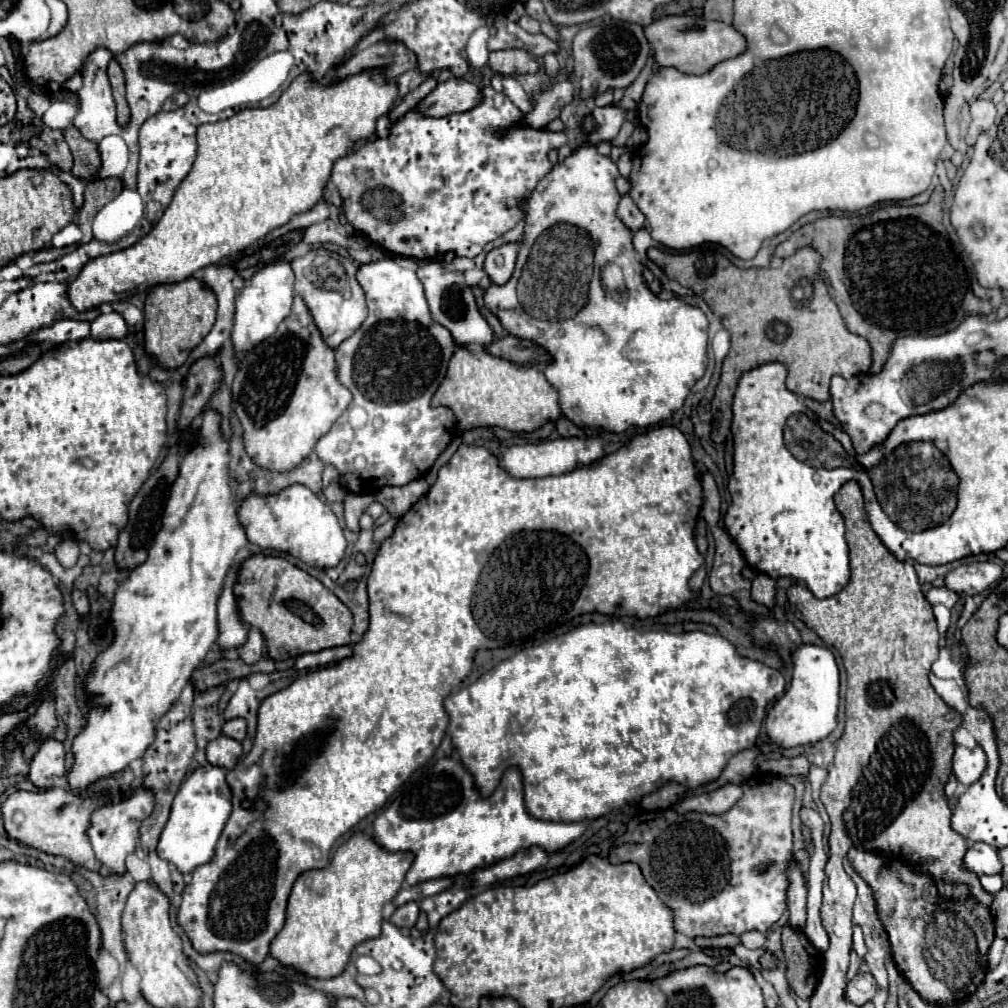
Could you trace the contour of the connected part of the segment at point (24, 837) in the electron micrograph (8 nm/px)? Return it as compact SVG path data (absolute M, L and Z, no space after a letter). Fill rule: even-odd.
M53 787L53 789L43 789L43 791L13 791L1 805L1 817L3 817L3 827L7 835L23 845L29 845L33 849L51 853L51 855L61 855L73 861L75 865L81 865L89 871L101 871L101 863L95 859L91 843L87 839L87 827L89 827L89 817L91 811L99 805L103 805L107 797L103 793L97 795L75 795L67 789ZM83 799L91 801L89 809L81 809Z

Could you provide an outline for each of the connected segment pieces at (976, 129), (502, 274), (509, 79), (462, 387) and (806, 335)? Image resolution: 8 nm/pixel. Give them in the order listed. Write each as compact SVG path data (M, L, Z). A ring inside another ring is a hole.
M975 101L971 105L971 123L969 123L969 133L967 133L967 143L969 147L975 145L977 137L987 131L995 121L995 105L991 101Z
M507 243L489 251L485 259L485 271L491 277L491 281L497 285L507 283L513 273L515 259L517 259L517 243Z
M504 76L502 79L504 90L503 92L524 114L533 109L529 97L520 83L513 76Z
M459 347L455 351L447 375L433 395L433 405L451 407L461 431L487 425L497 425L509 431L535 431L543 423L555 421L561 415L557 389L549 385L541 369L493 357L485 347L477 347L477 351Z
M811 247L799 249L793 257L787 257L781 267L777 269L737 269L733 263L727 261L721 253L711 253L711 249L695 249L689 253L665 253L659 249L649 249L647 251L649 259L657 263L663 273L669 279L677 279L683 287L693 289L699 297L707 301L711 311L721 317L725 329L733 335L731 337L731 349L723 361L723 373L719 379L719 385L715 389L713 397L713 441L721 443L725 441L729 427L731 427L731 403L733 403L733 393L737 389L739 377L755 369L763 363L783 363L787 367L787 387L795 395L803 395L815 401L827 401L829 399L829 381L833 375L841 375L845 379L867 373L871 367L871 345L867 339L851 333L835 305L835 301L829 297L827 287L819 275L819 265L821 265L821 253L817 253Z

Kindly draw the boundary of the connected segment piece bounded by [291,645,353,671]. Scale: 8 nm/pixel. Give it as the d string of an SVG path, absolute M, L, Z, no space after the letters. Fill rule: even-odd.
M351 645L323 649L323 651L317 651L317 653L305 653L305 655L297 657L295 667L291 671L299 671L299 669L321 669L321 667L327 667L327 665L335 665L341 659L351 657L351 655L353 655Z

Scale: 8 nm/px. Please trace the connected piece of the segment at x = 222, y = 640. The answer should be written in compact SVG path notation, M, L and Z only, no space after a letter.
M233 567L225 579L225 589L219 597L219 639L217 645L221 649L235 649L245 643L247 627L241 623L237 613L237 597L233 593L233 583L237 581L237 569Z

